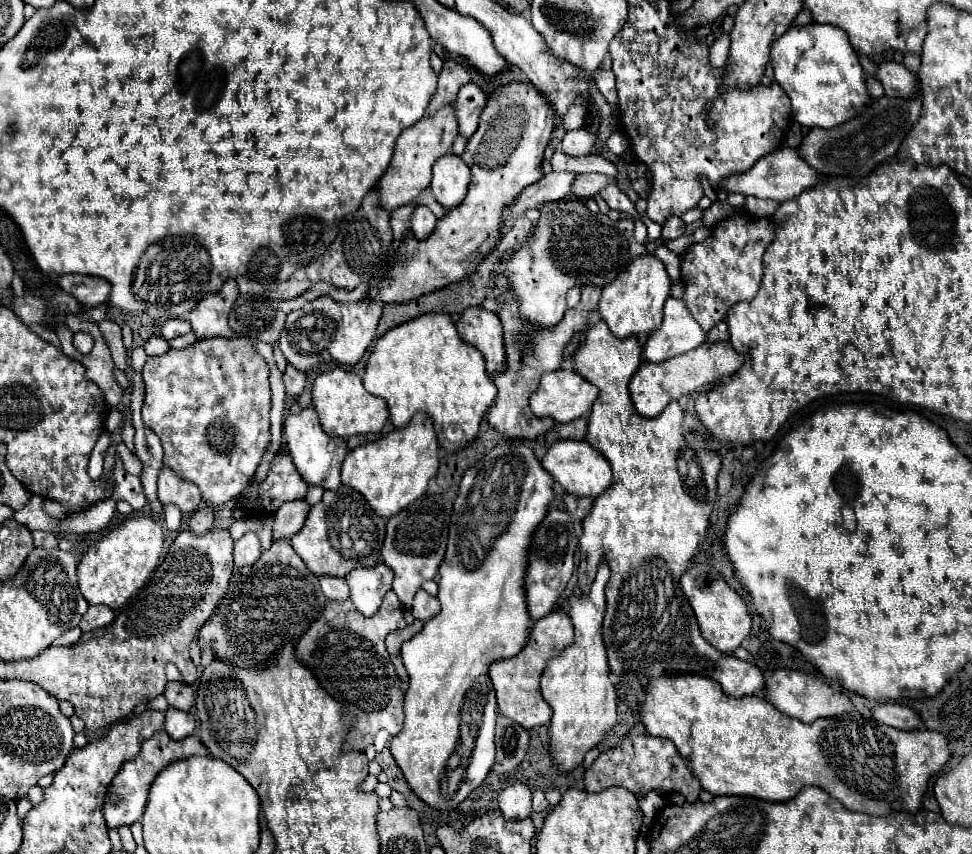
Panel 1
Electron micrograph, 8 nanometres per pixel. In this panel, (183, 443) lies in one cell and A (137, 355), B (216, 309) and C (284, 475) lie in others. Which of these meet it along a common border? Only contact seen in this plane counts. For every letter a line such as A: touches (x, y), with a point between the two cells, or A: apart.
A: touches (144, 364)
B: touches (220, 336)
C: touches (246, 487)

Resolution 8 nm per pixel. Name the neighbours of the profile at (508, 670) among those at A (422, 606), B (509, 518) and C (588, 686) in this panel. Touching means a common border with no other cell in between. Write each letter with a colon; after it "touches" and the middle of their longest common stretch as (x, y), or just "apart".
A: apart
B: touches (501, 660)
C: touches (547, 664)

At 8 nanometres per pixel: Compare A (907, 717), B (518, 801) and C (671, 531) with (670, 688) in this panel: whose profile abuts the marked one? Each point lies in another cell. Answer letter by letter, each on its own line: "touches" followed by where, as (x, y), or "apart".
A: touches (893, 726)
B: apart
C: touches (708, 678)

